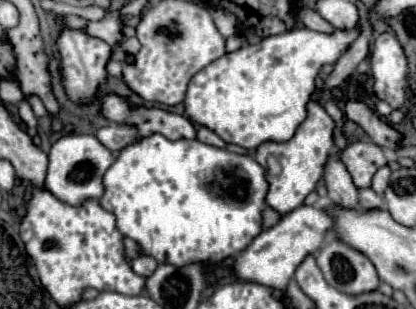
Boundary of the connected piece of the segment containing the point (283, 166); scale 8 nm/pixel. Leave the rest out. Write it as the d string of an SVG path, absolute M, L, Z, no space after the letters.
M310 100L306 108L308 108L306 120L298 126L296 134L288 142L264 142L256 148L256 156L254 156L256 162L264 168L266 168L266 162L270 156L274 156L280 164L280 174L266 178L268 180L266 204L272 210L276 210L280 216L302 206L304 198L316 190L316 184L324 176L326 162L334 150L334 130L336 130L334 120L328 116L328 112L316 100Z

